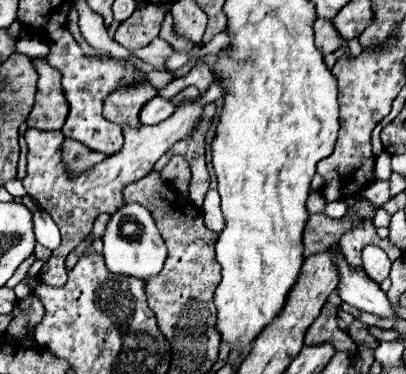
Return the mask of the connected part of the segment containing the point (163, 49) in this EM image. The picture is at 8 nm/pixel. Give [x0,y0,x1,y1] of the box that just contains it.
[133,40,173,70]

